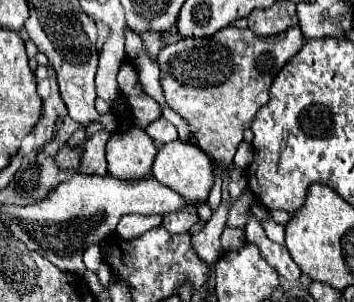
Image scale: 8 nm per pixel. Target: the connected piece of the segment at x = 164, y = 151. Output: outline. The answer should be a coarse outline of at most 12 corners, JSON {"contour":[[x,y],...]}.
{"contour":[[182,141],[158,149],[152,177],[188,203],[214,183],[208,155]]}

